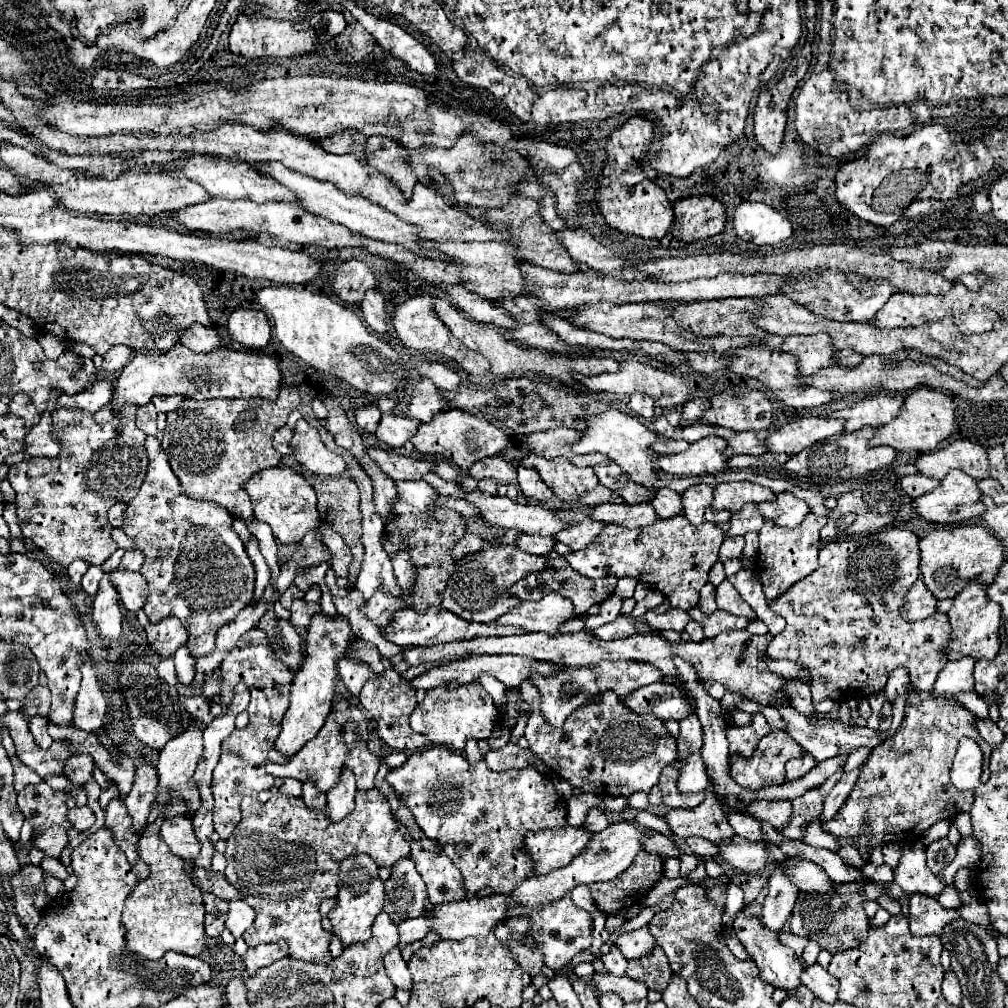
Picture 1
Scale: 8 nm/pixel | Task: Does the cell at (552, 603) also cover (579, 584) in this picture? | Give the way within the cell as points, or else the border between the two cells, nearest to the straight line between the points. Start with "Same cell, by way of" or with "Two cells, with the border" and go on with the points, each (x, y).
Two cells, with the border (522, 602), (537, 602), (543, 599), (546, 594), (555, 592), (571, 601), (574, 617)

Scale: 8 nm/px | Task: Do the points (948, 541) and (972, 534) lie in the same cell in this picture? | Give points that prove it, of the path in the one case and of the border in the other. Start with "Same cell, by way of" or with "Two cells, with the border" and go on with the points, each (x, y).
Same cell, by way of (958, 536)

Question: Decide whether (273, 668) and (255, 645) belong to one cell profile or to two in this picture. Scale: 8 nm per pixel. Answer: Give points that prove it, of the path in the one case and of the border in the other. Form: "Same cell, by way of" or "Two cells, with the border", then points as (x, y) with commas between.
Same cell, by way of (260, 659)

